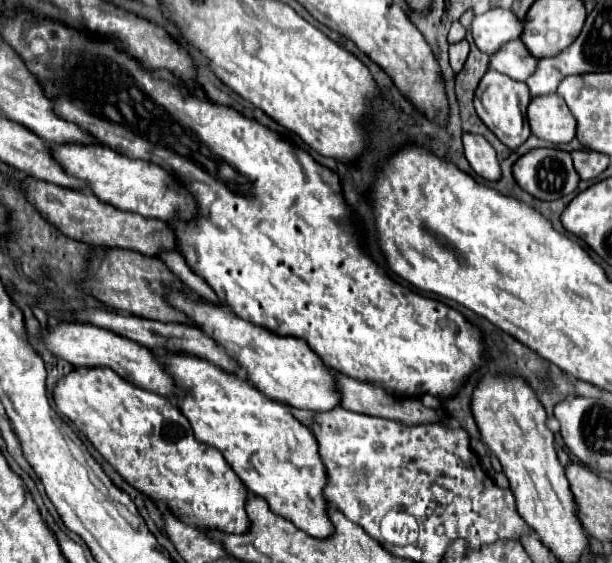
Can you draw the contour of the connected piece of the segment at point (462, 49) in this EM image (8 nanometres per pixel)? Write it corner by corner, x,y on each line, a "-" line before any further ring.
461,40
461,42
449,46
449,58
451,58
453,72
459,72
463,68
463,64
467,60
467,54
469,54
469,42
467,40

